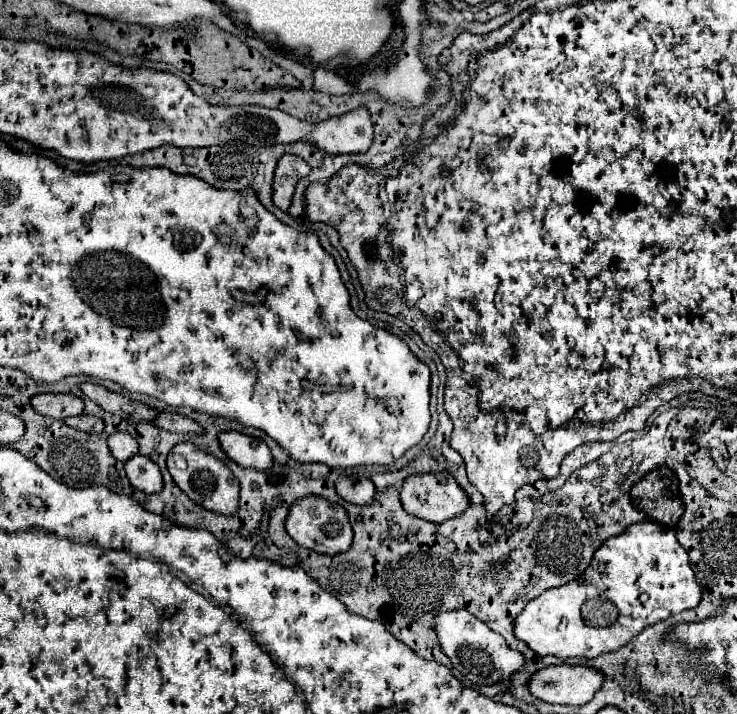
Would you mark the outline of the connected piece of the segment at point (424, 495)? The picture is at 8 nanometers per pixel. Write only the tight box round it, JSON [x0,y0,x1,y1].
[400,473,468,523]

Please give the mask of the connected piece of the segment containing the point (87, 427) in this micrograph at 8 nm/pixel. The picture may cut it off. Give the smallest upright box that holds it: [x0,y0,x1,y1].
[64,415,104,433]

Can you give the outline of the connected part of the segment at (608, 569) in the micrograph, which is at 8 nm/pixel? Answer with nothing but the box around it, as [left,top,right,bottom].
[514,519,702,659]

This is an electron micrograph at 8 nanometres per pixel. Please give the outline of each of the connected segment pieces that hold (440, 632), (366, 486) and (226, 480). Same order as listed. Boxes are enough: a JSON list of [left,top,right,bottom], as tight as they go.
[[432,609,524,685],[336,477,376,505],[168,443,240,515]]

